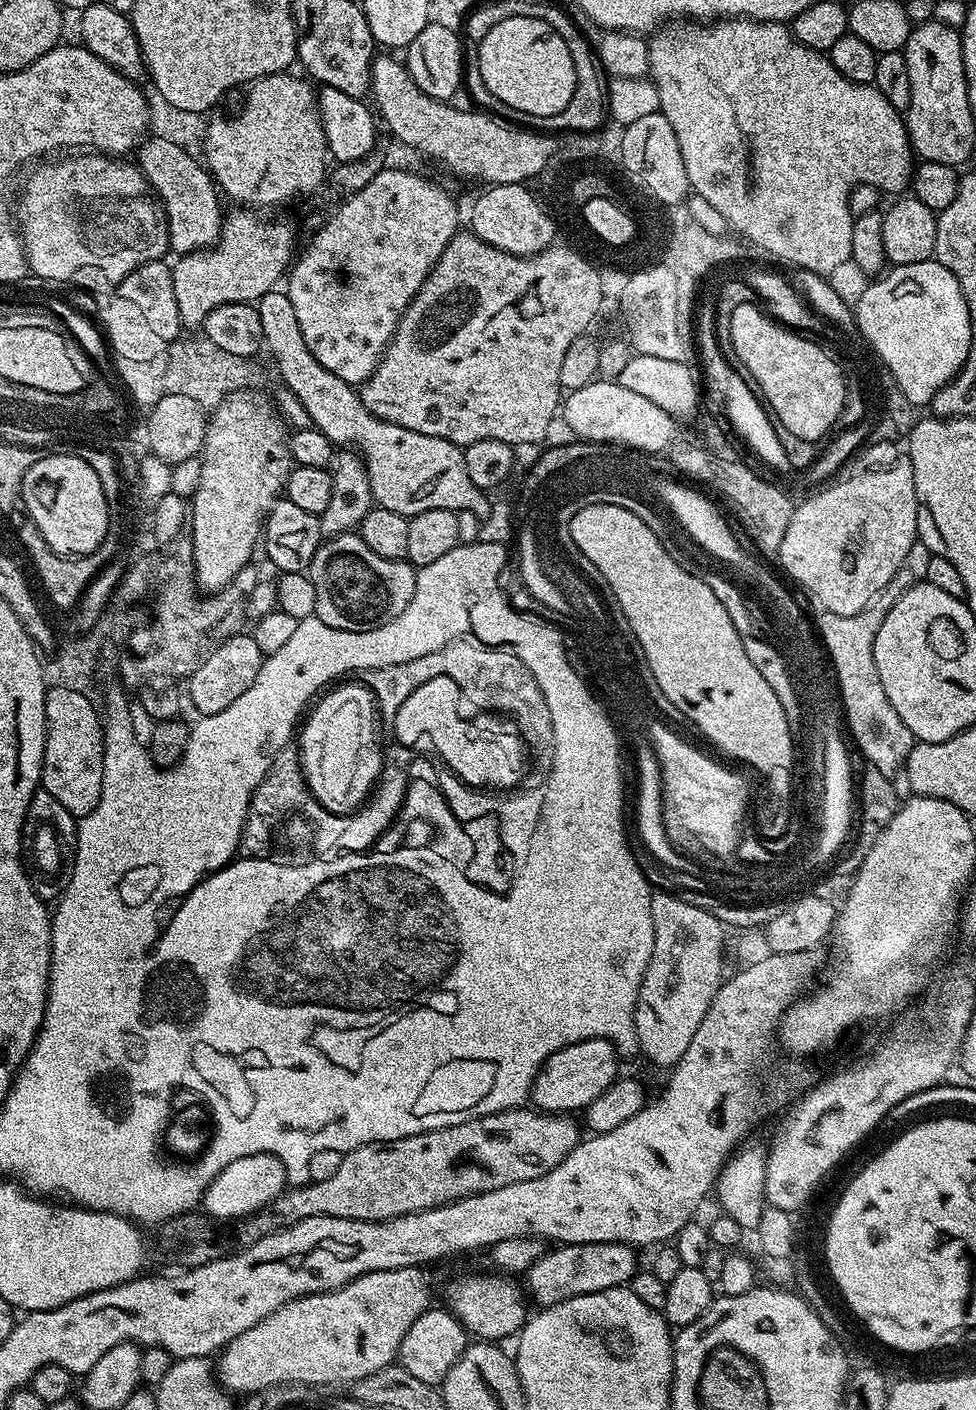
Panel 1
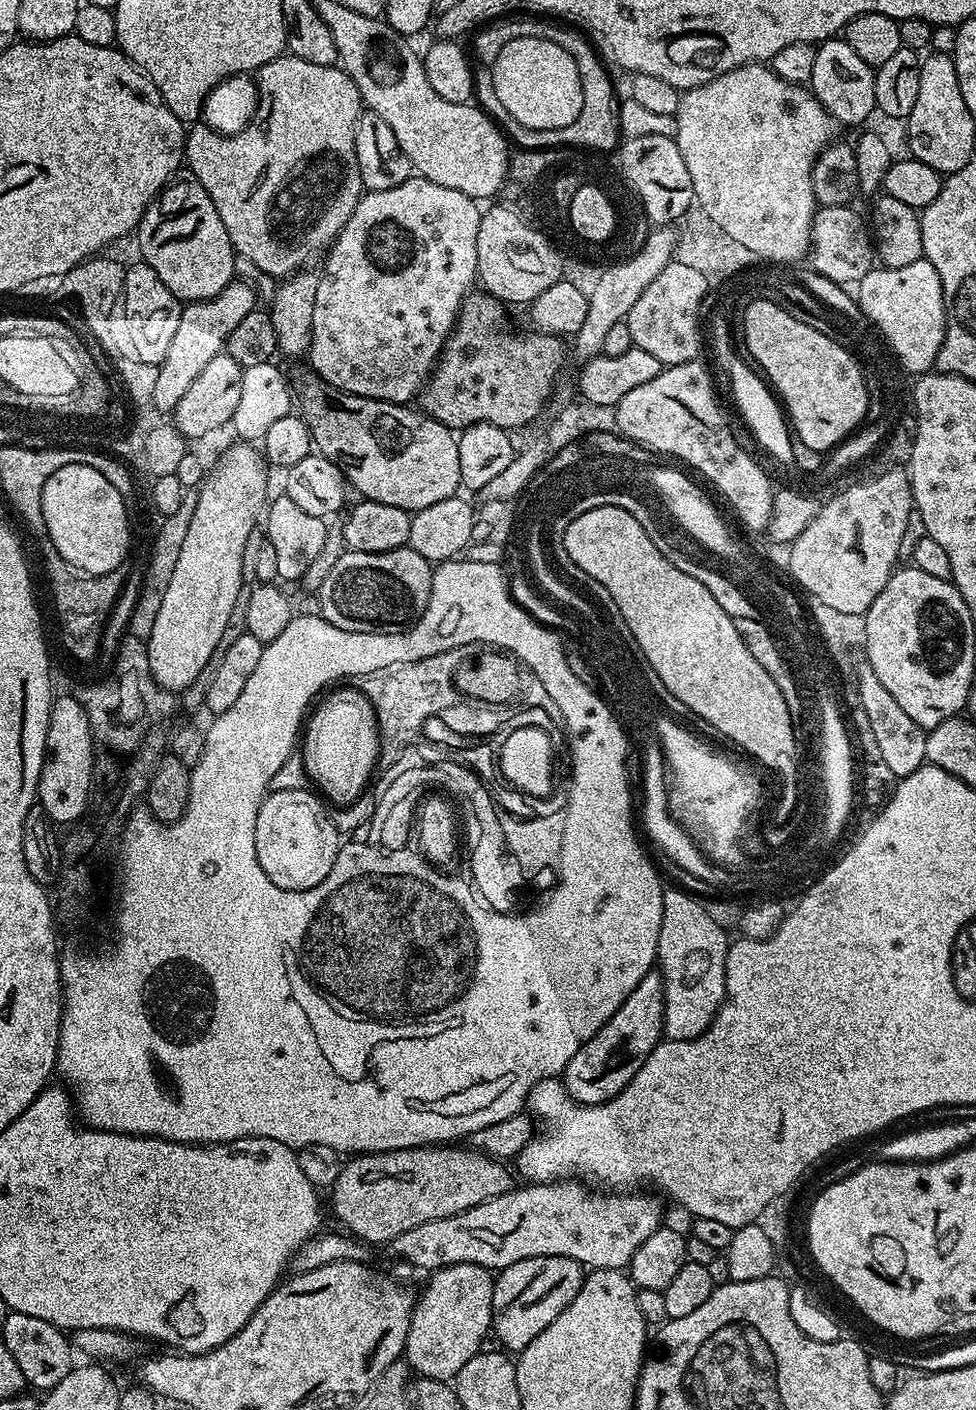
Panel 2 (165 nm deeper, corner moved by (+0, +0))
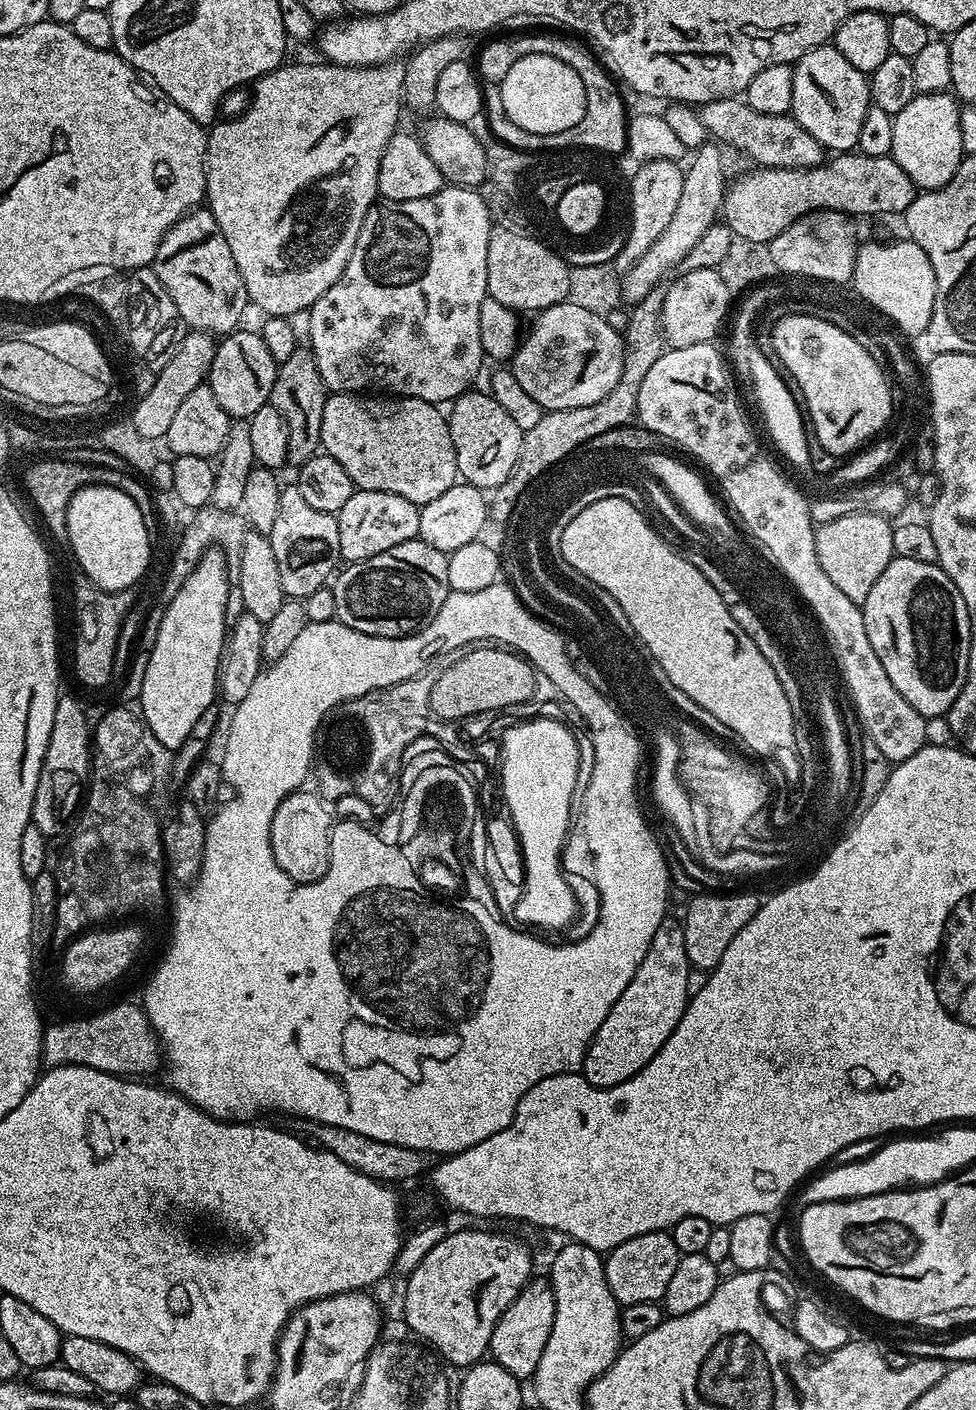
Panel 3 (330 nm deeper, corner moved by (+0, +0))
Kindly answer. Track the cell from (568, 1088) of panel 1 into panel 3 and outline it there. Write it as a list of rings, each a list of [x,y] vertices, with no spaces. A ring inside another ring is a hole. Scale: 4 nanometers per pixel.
[[[665,918],[658,926],[658,930],[654,930],[654,938],[650,938],[646,958],[642,958],[634,978],[630,978],[630,986],[622,990],[622,998],[614,1002],[610,1014],[606,1014],[606,1022],[598,1026],[598,1034],[594,1034],[588,1053],[584,1055],[582,1074],[595,1088],[613,1088],[634,1078],[634,1074],[641,1072],[654,1058],[654,1054],[658,1054],[666,1038],[670,1038],[670,1034],[678,1026],[684,1009],[688,1007],[690,999],[688,972],[690,973],[690,965],[684,945],[684,930],[681,921]]]

